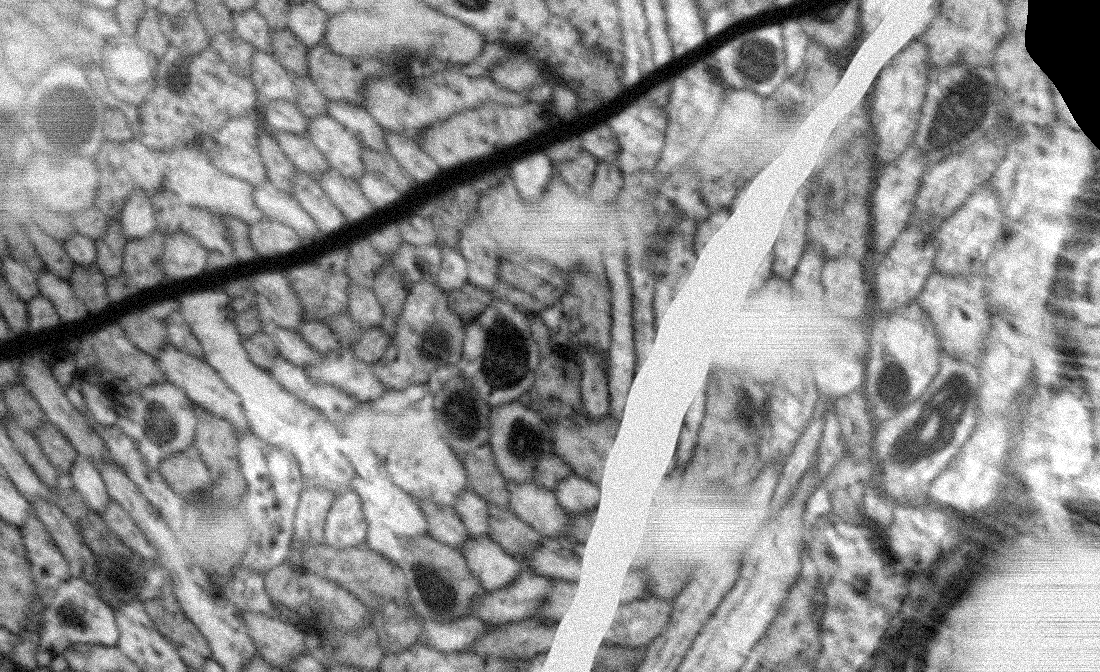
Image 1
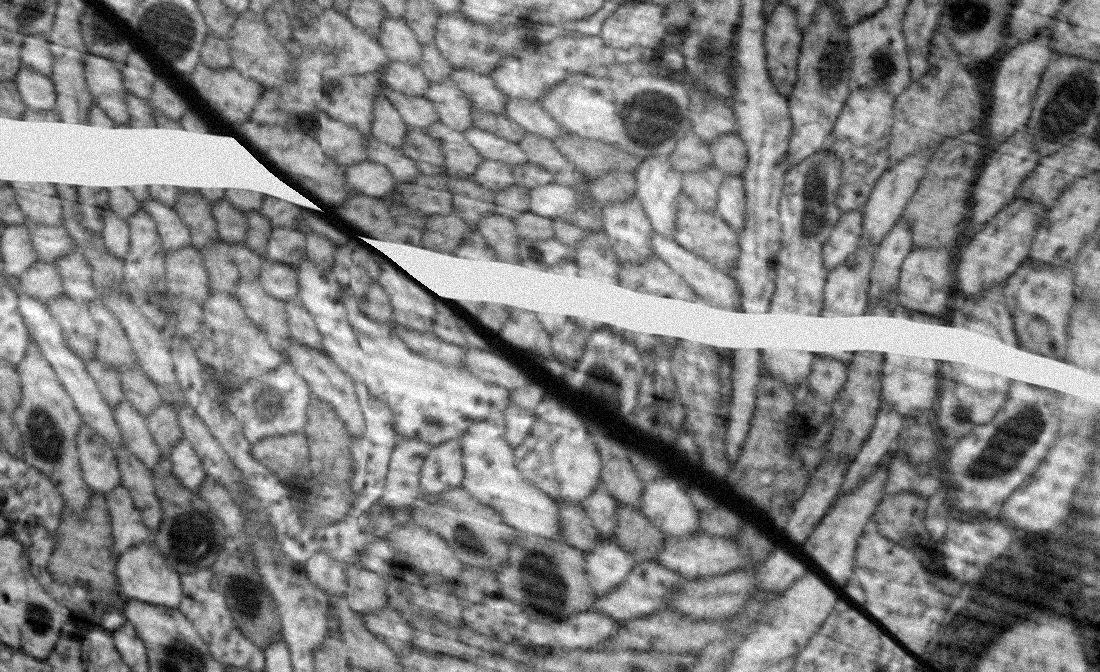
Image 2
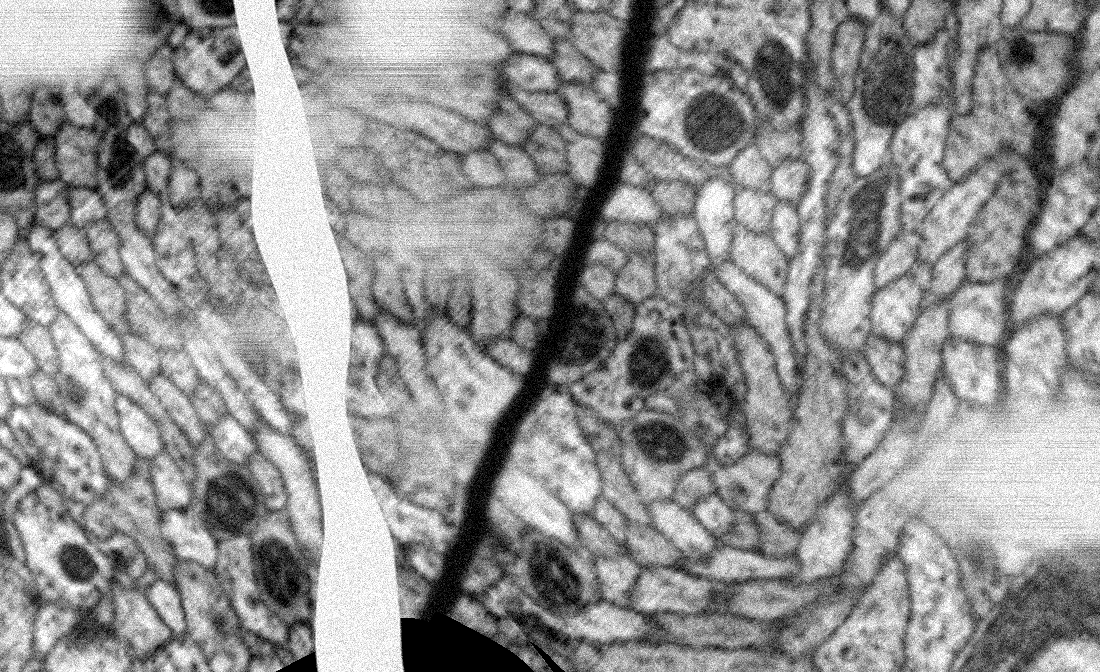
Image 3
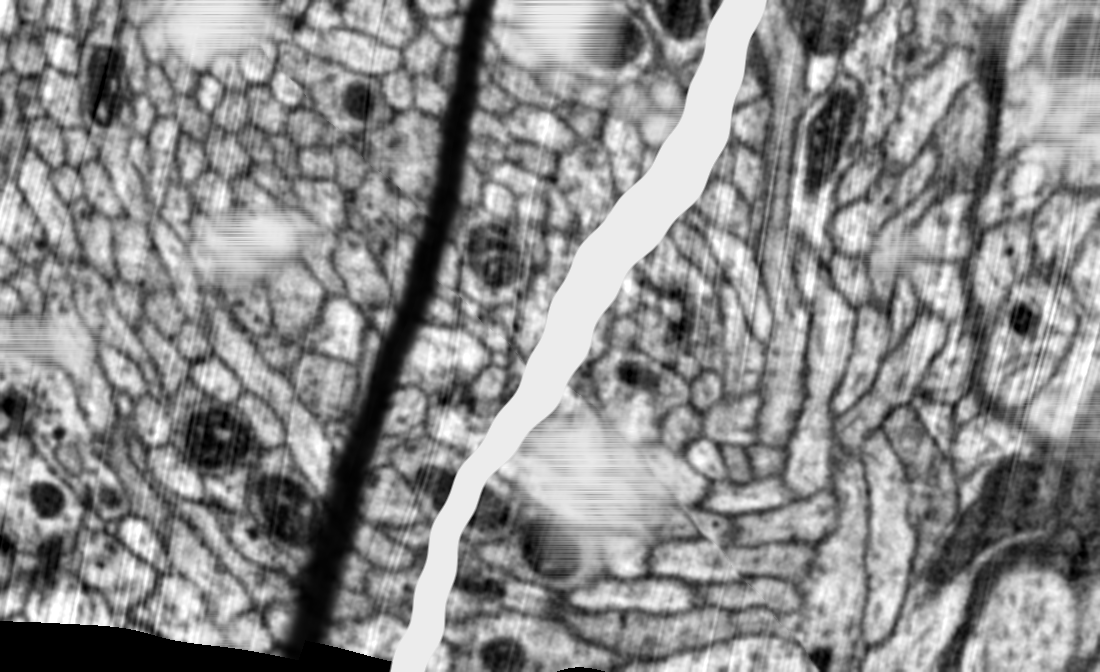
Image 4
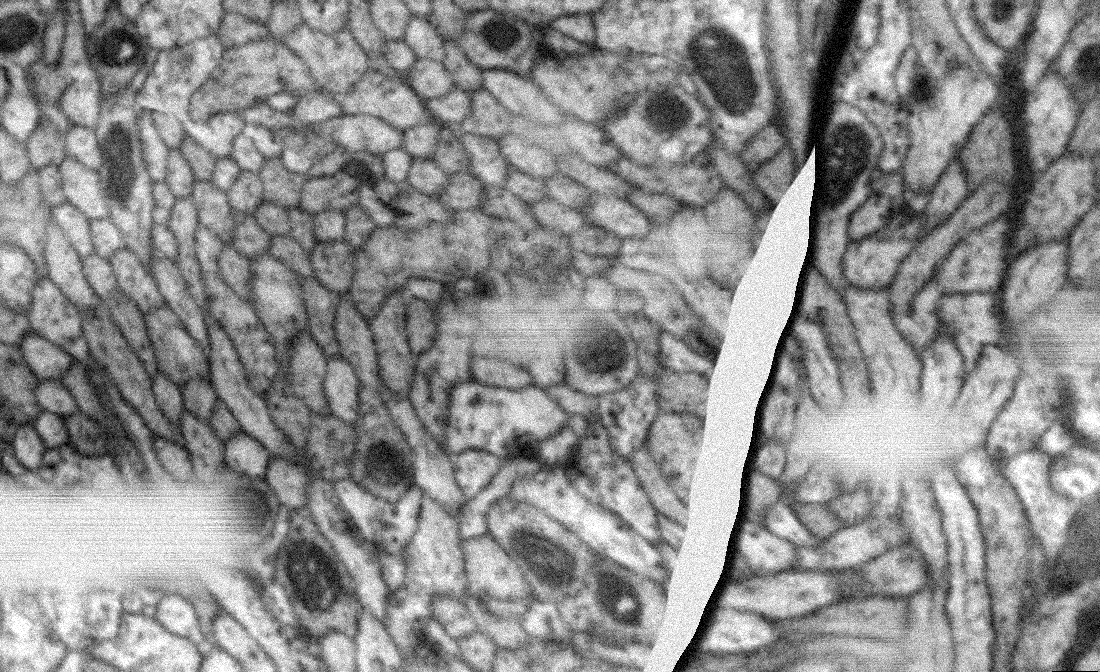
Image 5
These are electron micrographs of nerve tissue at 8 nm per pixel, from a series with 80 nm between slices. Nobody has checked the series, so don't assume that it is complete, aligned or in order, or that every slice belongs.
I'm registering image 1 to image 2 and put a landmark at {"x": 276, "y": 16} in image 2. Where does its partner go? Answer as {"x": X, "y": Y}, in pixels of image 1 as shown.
{"x": 148, "y": 38}

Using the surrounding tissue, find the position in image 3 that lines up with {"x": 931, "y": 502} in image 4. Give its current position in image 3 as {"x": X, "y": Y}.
{"x": 974, "y": 582}

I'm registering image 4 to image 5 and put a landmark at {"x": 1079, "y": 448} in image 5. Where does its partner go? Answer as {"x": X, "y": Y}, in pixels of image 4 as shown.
{"x": 1000, "y": 404}

